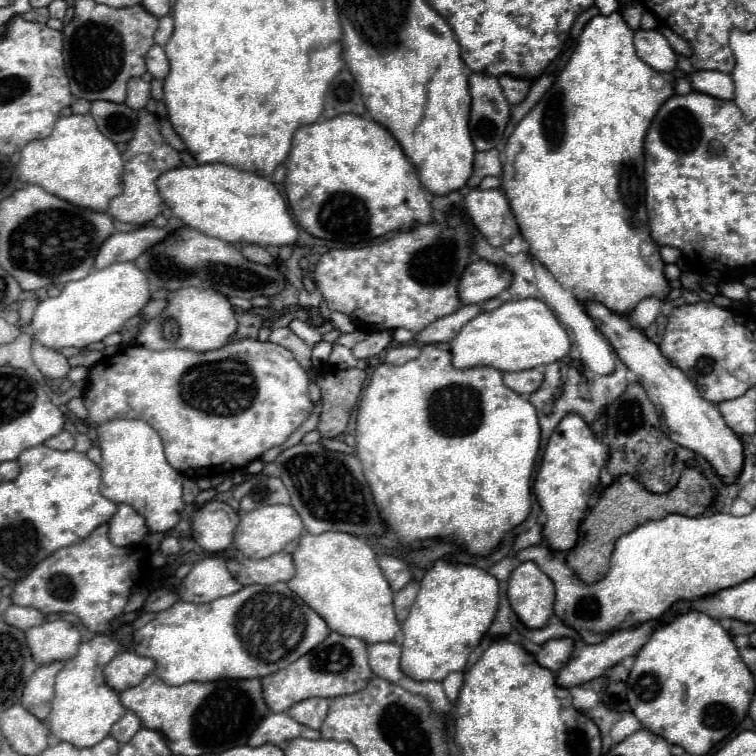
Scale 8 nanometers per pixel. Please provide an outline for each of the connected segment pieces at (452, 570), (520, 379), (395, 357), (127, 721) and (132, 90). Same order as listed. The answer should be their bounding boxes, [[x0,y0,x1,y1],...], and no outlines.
[[401,560,499,682],[503,368,543,394],[387,344,419,364],[111,712,141,744],[125,78,149,110]]

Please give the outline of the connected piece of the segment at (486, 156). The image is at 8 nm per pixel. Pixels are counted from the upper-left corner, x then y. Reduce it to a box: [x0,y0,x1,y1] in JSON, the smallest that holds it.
[469,150,501,188]

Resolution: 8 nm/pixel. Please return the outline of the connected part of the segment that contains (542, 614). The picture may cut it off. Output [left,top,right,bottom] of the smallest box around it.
[507,562,555,628]

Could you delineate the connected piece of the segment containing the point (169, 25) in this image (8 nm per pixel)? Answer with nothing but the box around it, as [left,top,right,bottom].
[155,16,173,46]

